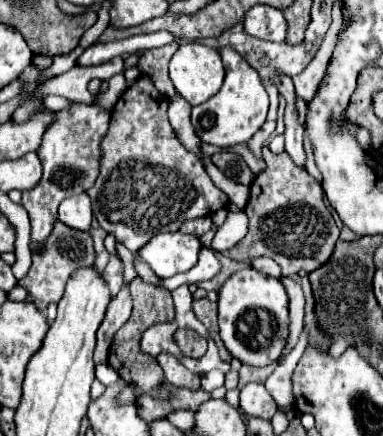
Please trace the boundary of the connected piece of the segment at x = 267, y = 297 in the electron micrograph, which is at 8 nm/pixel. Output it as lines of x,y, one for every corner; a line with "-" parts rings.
254,268
232,274
218,290
218,326
224,346
242,364
260,368
276,362
288,336
288,294
282,282

